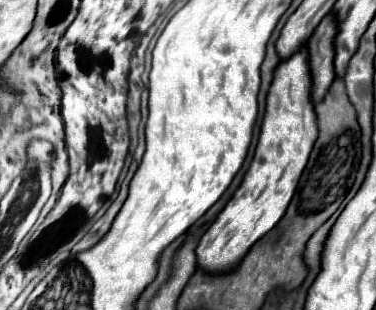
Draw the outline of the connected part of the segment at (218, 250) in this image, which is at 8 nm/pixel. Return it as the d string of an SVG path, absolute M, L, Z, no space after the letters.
M298 53L292 57L292 61L282 61L276 67L254 159L240 187L234 191L232 199L226 203L196 247L196 263L200 269L208 273L232 271L240 265L248 249L284 217L316 135L318 129L314 105L308 101L308 67L304 65L304 53Z

